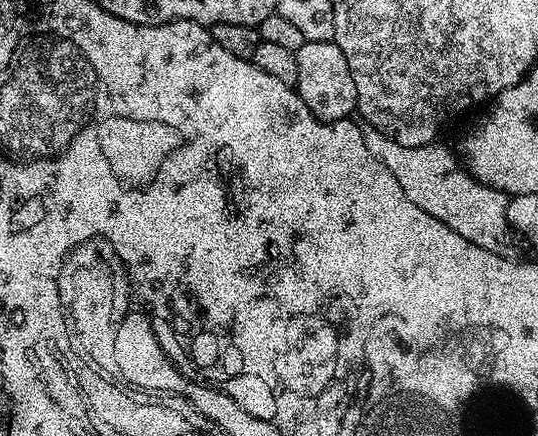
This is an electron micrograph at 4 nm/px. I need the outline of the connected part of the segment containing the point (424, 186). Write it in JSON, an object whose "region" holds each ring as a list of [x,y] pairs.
{"region":[[[363,123],[359,125],[361,135],[365,135],[365,143],[389,171],[393,171],[393,179],[401,183],[401,191],[409,199],[409,203],[417,203],[421,211],[429,211],[433,219],[441,219],[457,235],[469,239],[469,243],[477,243],[477,247],[485,247],[502,257],[511,257],[515,245],[511,242],[513,230],[507,221],[508,194],[502,189],[494,189],[481,183],[466,168],[458,156],[455,157],[440,143],[422,145],[421,147],[405,147],[393,139],[386,137],[377,127]]]}

